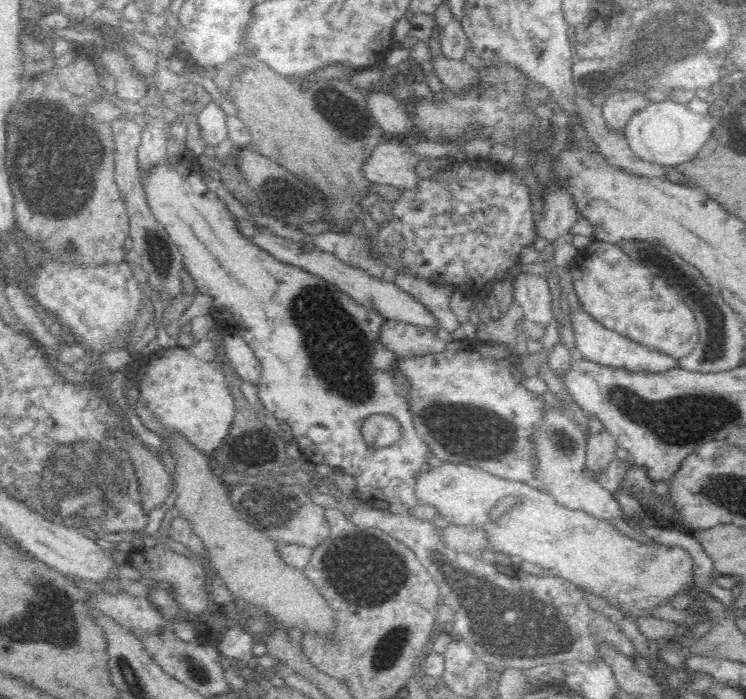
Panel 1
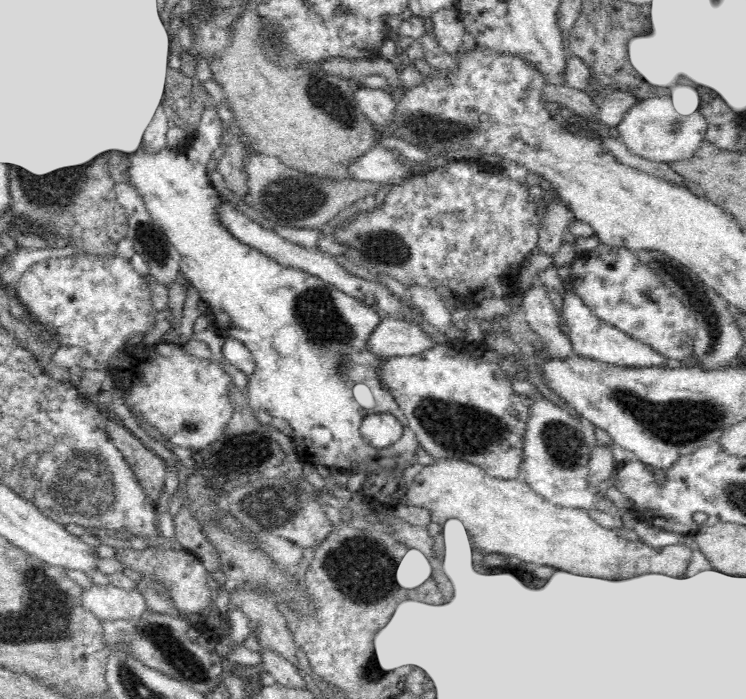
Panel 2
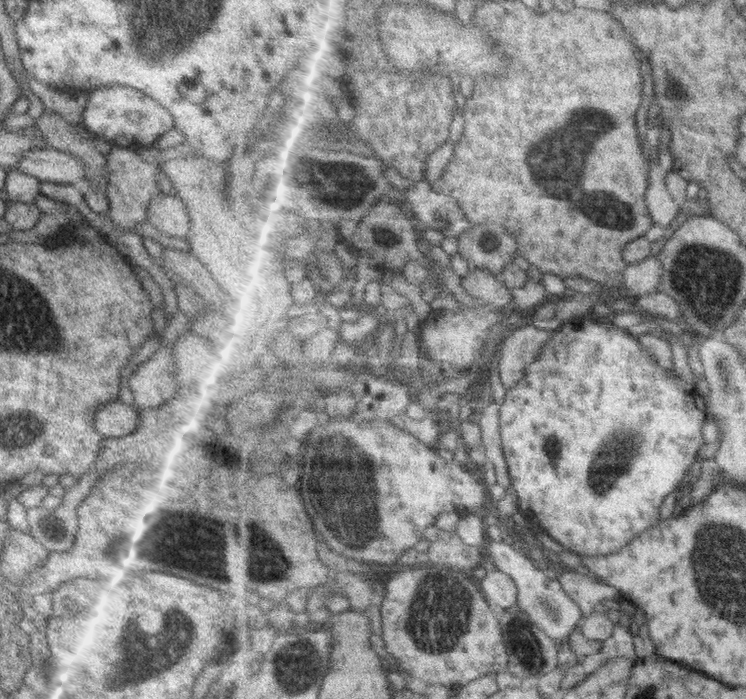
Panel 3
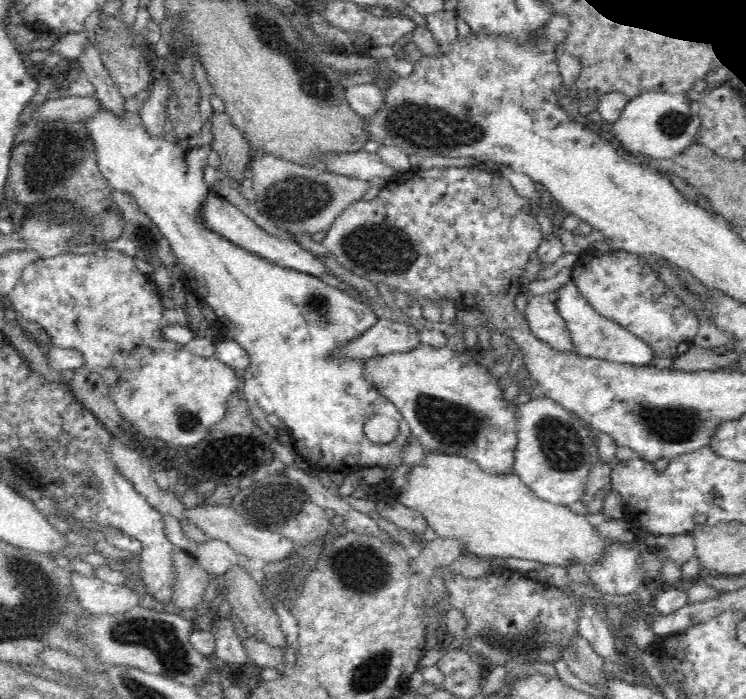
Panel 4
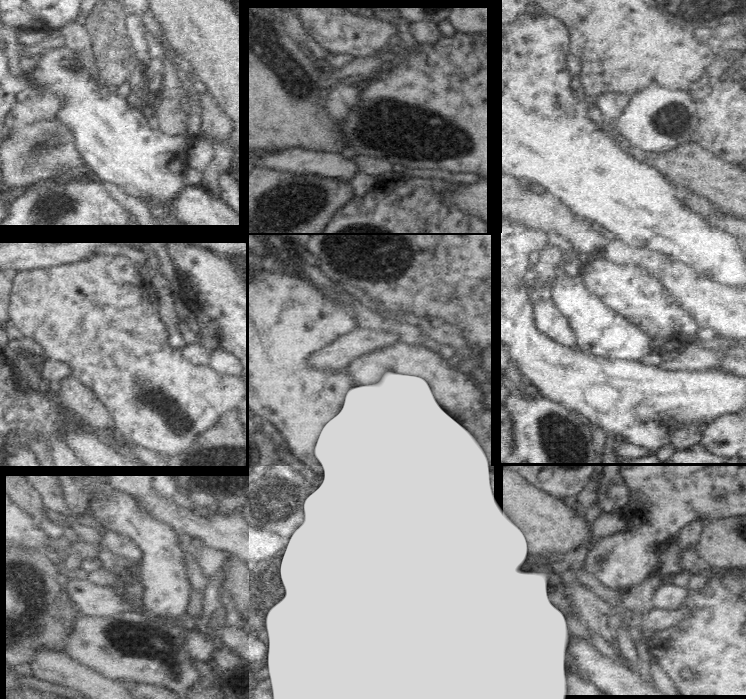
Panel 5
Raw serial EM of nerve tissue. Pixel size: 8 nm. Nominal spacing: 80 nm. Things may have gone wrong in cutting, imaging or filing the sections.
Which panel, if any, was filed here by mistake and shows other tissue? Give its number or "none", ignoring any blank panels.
3

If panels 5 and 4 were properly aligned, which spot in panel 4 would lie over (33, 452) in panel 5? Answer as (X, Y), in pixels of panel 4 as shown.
(36, 442)

